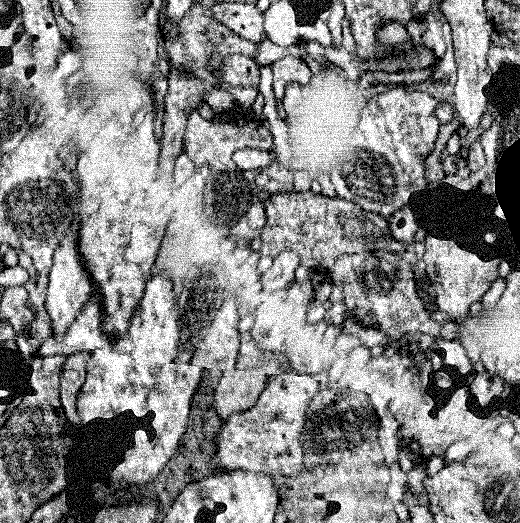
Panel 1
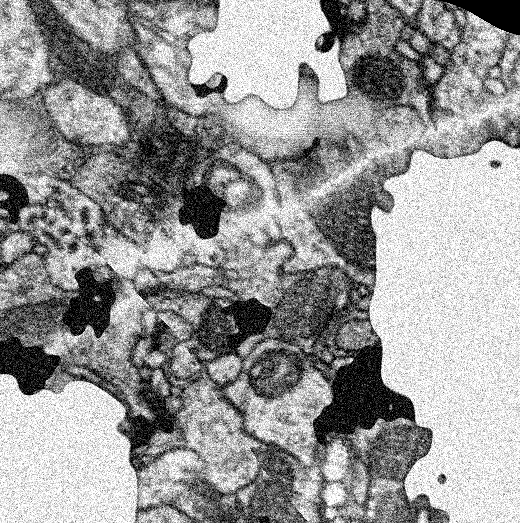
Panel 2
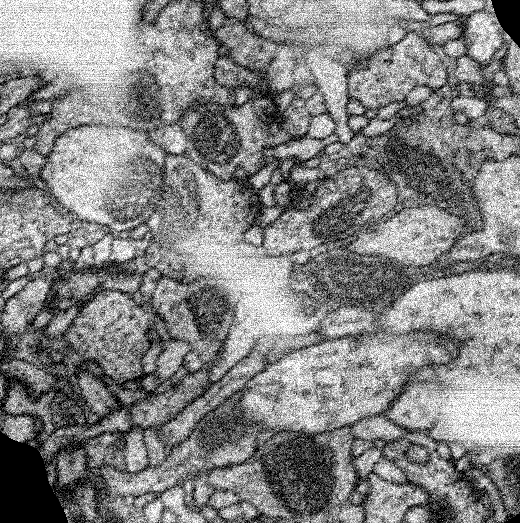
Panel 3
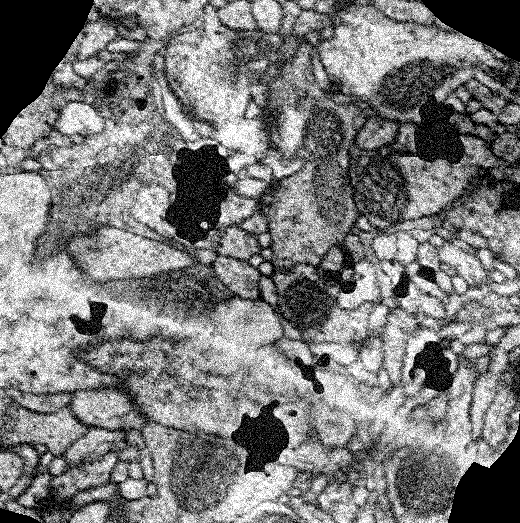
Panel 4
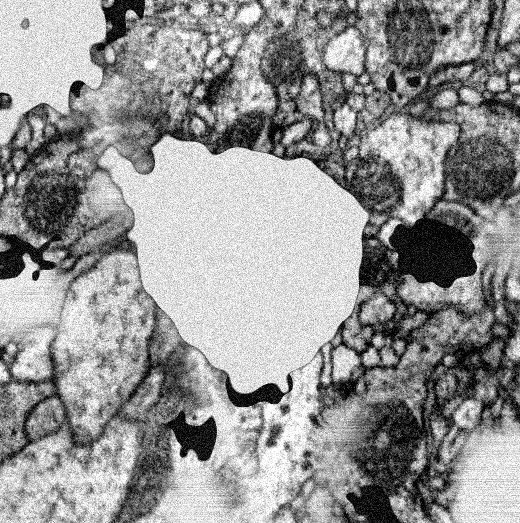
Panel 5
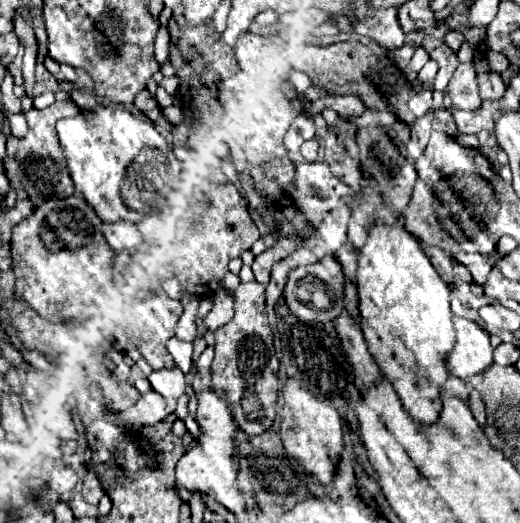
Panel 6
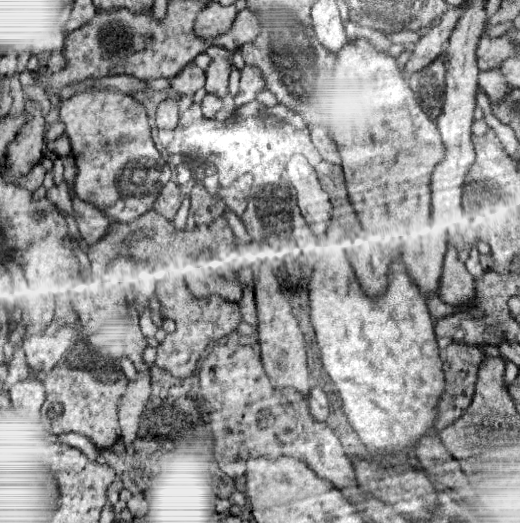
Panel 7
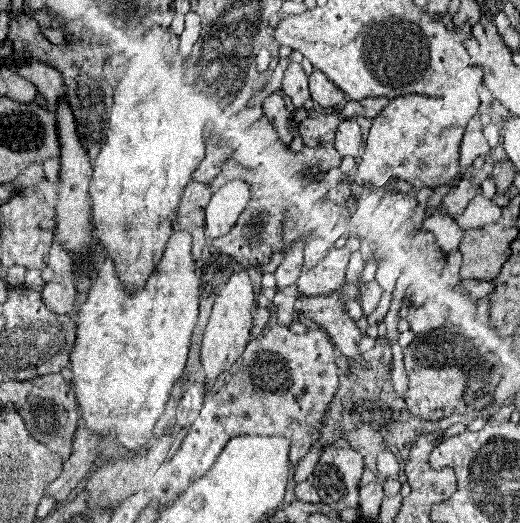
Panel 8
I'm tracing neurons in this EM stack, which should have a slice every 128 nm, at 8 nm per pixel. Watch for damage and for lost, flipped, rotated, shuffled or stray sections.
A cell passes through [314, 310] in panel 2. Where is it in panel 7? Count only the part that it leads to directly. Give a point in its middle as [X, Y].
[150, 236]

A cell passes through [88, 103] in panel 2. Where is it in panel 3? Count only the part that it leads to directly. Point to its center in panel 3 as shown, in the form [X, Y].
[421, 235]

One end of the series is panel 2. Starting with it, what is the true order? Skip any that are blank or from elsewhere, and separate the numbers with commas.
2, 5, 6, 3, 4, 1, 7, 8

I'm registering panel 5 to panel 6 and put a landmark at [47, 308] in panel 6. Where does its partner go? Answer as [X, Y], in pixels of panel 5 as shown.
[475, 306]

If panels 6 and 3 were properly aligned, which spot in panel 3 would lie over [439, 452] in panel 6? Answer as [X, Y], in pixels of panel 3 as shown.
[507, 341]

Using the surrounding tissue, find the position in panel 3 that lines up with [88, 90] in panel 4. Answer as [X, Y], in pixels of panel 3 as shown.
[446, 75]

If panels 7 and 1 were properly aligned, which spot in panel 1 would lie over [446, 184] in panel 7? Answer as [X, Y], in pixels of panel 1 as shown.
[75, 190]

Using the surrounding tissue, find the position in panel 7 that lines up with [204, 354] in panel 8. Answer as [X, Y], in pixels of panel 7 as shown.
[298, 333]

